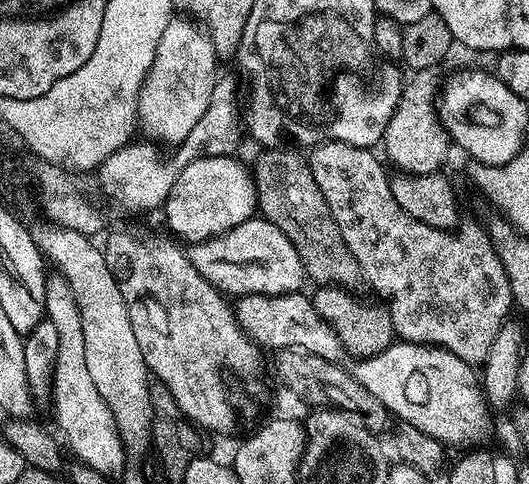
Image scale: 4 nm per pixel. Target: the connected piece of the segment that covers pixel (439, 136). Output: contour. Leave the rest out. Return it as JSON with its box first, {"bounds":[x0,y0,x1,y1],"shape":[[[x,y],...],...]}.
{"bounds":[382,68,450,176],"shape":[[[422,68],[411,73],[412,77],[405,79],[403,81],[401,90],[400,90],[400,101],[398,102],[398,106],[394,110],[394,114],[390,118],[390,122],[386,126],[386,130],[384,131],[384,138],[382,141],[382,149],[384,148],[384,152],[389,156],[390,159],[393,160],[394,163],[397,164],[399,171],[404,174],[411,174],[413,176],[425,176],[426,174],[430,174],[431,172],[440,172],[443,169],[444,159],[448,156],[448,148],[450,149],[450,141],[448,138],[448,133],[444,130],[444,125],[441,124],[438,117],[438,89],[441,87],[442,80],[441,77],[436,77],[438,74],[436,68]]]}

